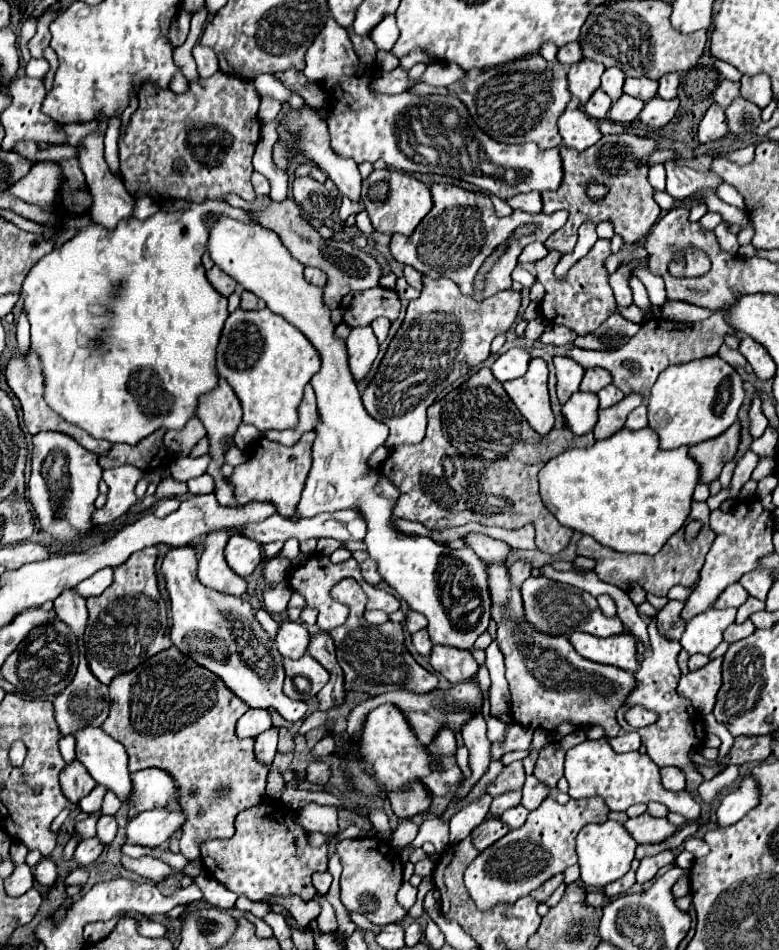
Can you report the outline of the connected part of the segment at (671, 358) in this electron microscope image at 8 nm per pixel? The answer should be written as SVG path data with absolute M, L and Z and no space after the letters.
M720 311L712 313L708 319L694 323L694 325L680 325L674 321L666 321L666 319L648 319L642 323L640 331L622 347L622 349L614 349L614 351L586 351L586 349L578 349L574 347L568 357L572 357L574 361L578 361L584 369L588 367L604 367L610 371L612 375L612 383L626 395L630 393L638 393L644 399L648 399L648 393L654 385L654 381L658 379L660 371L664 371L668 365L672 363L686 363L692 359L700 359L706 355L716 355L718 349L724 343L724 337L734 335L738 337L740 333L726 323L724 315Z

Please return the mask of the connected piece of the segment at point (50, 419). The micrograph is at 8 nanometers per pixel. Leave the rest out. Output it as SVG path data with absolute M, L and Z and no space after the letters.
M30 353L28 359L22 359L22 357L12 357L6 365L6 379L8 379L8 385L10 389L16 393L16 397L20 399L22 403L22 411L24 411L24 427L28 429L30 435L36 435L38 431L60 431L60 433L66 433L70 437L74 437L82 447L86 447L88 451L94 451L98 457L102 457L104 453L108 453L108 449L112 449L112 443L108 441L100 441L100 439L94 439L90 437L88 433L84 433L82 429L78 429L76 425L64 421L60 415L56 415L48 403L44 401L44 377L42 377L42 367L40 367L40 361L36 357L36 353Z

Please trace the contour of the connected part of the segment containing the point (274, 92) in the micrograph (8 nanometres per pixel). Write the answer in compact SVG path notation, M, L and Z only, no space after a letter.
M266 73L266 75L260 75L254 79L254 85L256 85L256 91L260 95L268 95L280 103L288 103L288 99L294 95L294 89L286 87L274 73Z

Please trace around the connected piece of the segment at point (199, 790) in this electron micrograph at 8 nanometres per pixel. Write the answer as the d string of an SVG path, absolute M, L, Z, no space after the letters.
M170 647L160 651L144 665L138 665L132 673L114 677L110 681L110 699L110 715L102 723L102 729L126 747L128 769L138 771L146 767L160 767L172 773L180 785L180 805L186 815L180 837L180 853L186 859L200 859L200 845L204 841L232 837L236 815L264 801L270 769L254 759L254 739L240 739L236 735L236 721L248 710L248 705L244 705L240 697L234 697L220 677L202 665L196 665L190 657L184 657L180 649Z

